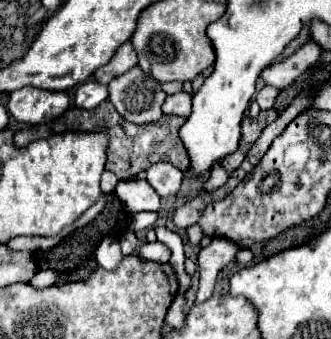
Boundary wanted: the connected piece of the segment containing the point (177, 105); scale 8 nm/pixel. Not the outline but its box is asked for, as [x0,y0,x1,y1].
[162,92,190,116]

